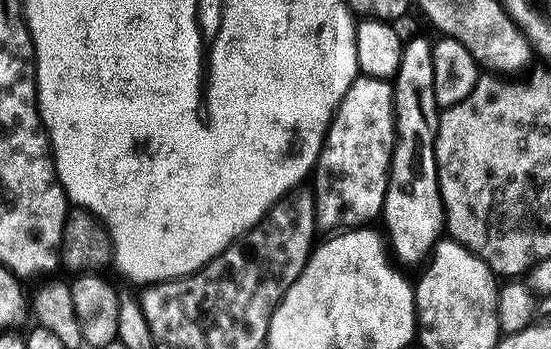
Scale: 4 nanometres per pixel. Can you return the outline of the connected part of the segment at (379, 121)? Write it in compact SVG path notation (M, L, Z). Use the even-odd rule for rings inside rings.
M357 75L356 81L348 87L345 94L339 100L335 111L331 116L331 120L327 124L327 132L323 136L323 144L320 147L320 153L316 158L316 167L310 173L310 191L312 193L312 201L315 204L315 227L332 228L328 230L351 230L361 226L371 225L372 219L377 219L384 205L384 194L388 189L388 166L391 163L391 148L394 143L394 113L392 110L392 85L387 80L379 80L373 76Z

